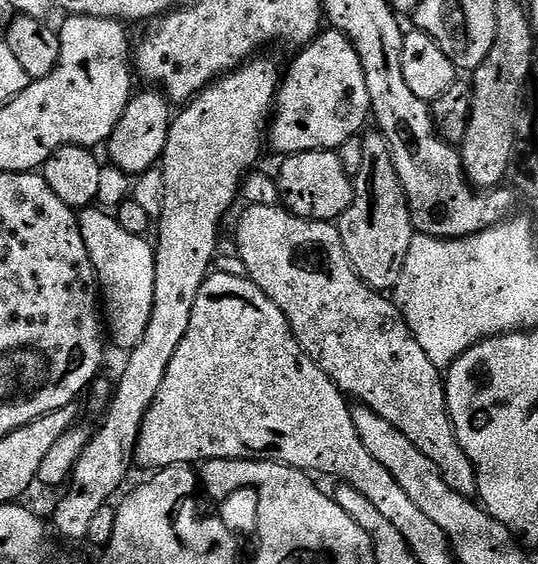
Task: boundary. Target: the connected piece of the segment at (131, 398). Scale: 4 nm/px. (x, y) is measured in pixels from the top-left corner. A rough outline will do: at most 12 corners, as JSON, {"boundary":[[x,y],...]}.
{"boundary":[[252,58],[171,121],[153,312],[55,528],[89,521],[135,442],[265,148],[281,68]]}

